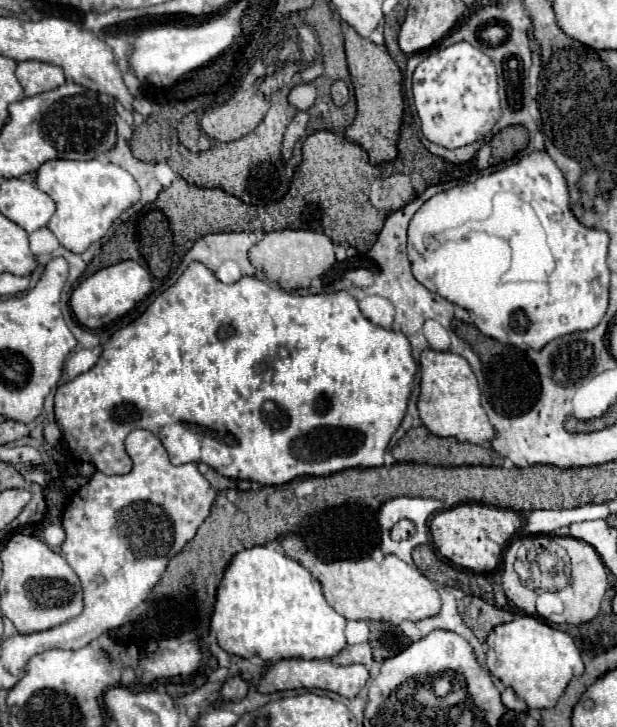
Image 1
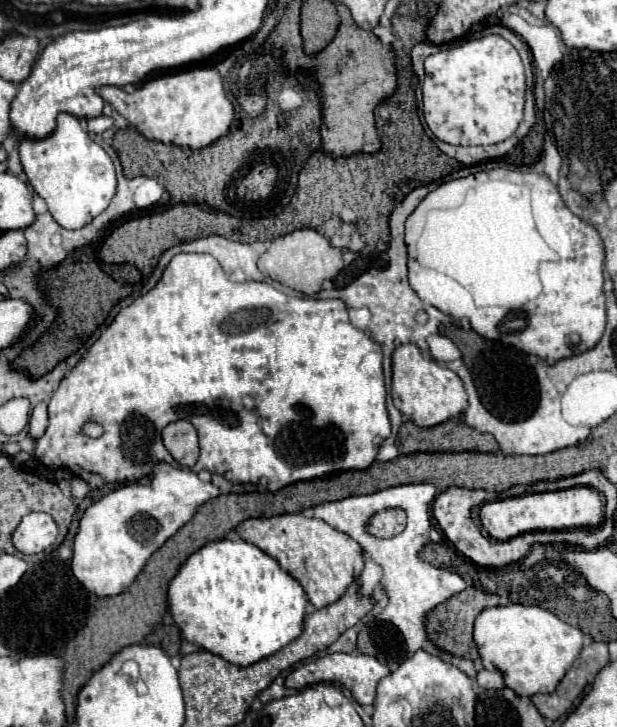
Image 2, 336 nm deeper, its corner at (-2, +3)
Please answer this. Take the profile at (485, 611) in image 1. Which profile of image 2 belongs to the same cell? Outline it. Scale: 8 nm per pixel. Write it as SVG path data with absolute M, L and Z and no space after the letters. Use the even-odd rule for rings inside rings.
M468 587L462 593L450 597L448 601L440 603L438 607L434 607L430 611L430 615L428 615L428 637L434 641L434 645L438 645L444 651L454 653L454 655L464 657L464 659L476 661L480 655L478 655L478 647L476 647L474 637L472 637L474 621L484 609L498 607L498 605L504 605L502 597L498 597L494 593L484 593L484 591L474 589L474 587Z

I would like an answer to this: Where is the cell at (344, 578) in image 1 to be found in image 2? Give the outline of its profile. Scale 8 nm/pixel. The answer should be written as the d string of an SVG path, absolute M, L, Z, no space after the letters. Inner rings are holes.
M284 513L268 519L246 519L236 527L236 533L244 541L278 559L282 569L300 581L308 595L308 601L316 609L336 603L348 591L348 587L360 579L364 569L364 549L354 543L354 539L342 535L340 531L334 531L334 527L328 523L322 523L314 517L304 517L302 513Z

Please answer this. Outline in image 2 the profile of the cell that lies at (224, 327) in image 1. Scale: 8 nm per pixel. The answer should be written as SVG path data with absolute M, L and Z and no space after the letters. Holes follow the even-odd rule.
M180 253L176 255L158 285L148 291L146 295L138 297L132 305L120 309L116 319L102 331L98 341L88 349L88 353L78 361L78 365L62 379L60 387L54 391L50 403L48 403L48 417L50 425L36 441L34 455L38 461L42 461L46 467L68 467L72 473L84 479L84 471L92 475L100 475L104 483L114 481L136 481L144 475L152 473L154 461L166 461L170 465L176 465L174 459L168 459L168 451L162 445L160 431L172 423L186 419L190 421L198 431L200 441L200 459L194 467L190 467L194 473L206 469L210 473L224 475L232 483L260 483L268 491L278 491L286 485L298 483L298 481L310 481L318 479L336 471L348 471L348 469L366 469L378 455L380 443L388 439L390 435L390 417L386 411L386 387L384 387L384 373L382 373L382 345L374 343L374 339L366 331L358 331L350 319L348 319L348 307L340 299L310 299L296 290L268 285L260 281L246 281L246 283L234 283L230 281L220 263L212 255L200 255L200 253ZM94 421L104 425L106 433L100 439L90 439L82 433L84 423Z

